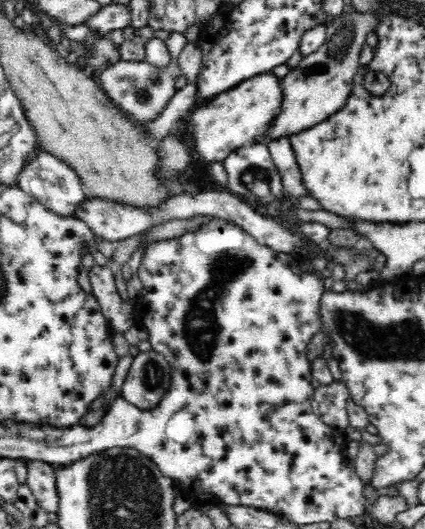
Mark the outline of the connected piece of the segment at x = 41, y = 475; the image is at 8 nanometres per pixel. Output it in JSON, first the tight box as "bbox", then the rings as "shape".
{"bbox":[24,459,58,513],"shape":[[[24,459],[27,472],[27,485],[35,496],[37,504],[47,513],[55,513],[58,510],[58,491],[56,486],[56,474],[52,465],[40,460]]]}

